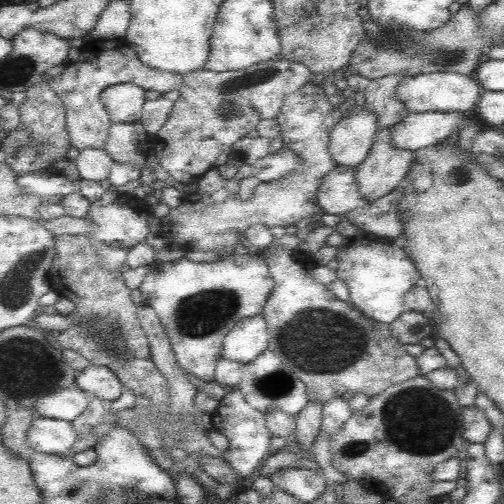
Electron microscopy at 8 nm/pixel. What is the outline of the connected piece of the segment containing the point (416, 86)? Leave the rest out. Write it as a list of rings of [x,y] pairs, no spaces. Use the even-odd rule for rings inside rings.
[[[434,72],[430,74],[415,74],[414,76],[404,75],[402,82],[397,86],[397,97],[404,103],[404,106],[411,112],[460,112],[469,114],[472,108],[484,91],[474,76],[464,76],[456,72]]]

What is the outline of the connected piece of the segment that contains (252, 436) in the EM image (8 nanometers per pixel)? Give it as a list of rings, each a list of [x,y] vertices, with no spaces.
[[[229,388],[228,394],[211,413],[211,424],[214,430],[229,440],[229,450],[222,453],[223,460],[237,471],[242,484],[250,482],[264,457],[272,452],[268,444],[273,436],[265,425],[265,413],[250,405],[243,391]]]

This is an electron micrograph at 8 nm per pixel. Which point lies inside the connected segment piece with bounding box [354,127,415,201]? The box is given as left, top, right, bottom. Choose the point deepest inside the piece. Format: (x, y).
(383, 170)

